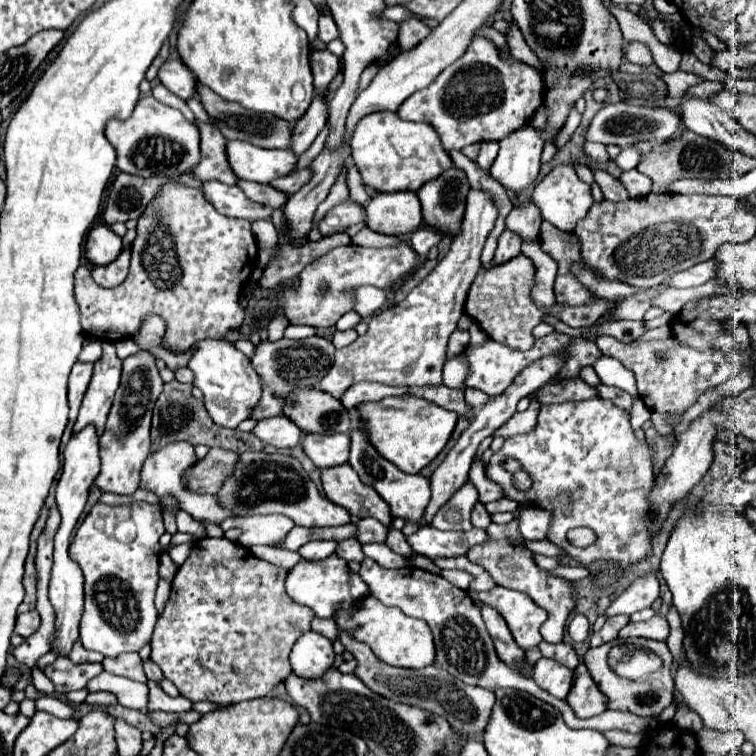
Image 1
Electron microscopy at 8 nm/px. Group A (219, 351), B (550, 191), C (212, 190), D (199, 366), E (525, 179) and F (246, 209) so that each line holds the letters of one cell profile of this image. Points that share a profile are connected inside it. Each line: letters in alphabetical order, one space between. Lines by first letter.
A D
B
C F
E

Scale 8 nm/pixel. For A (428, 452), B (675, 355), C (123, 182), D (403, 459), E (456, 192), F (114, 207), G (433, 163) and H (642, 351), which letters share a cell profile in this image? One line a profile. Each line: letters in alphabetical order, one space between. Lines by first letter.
A D
B H
C F
E
G

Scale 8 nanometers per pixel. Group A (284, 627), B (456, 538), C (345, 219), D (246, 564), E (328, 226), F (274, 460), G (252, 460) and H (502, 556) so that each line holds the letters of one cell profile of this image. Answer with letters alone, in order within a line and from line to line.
A D
B
C E
F G
H

